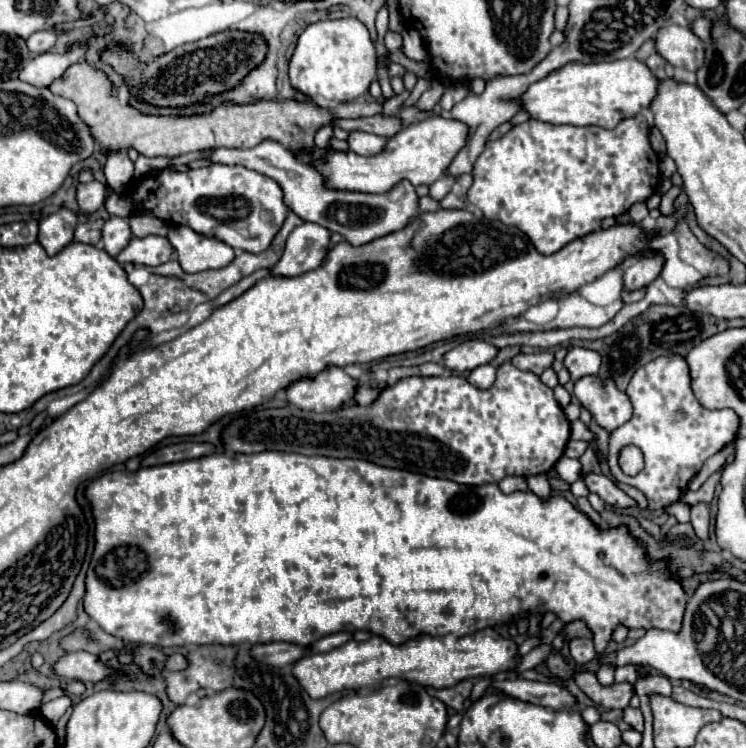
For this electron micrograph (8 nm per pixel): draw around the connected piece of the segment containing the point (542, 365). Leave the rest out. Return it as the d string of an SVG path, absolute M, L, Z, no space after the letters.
M542 352L542 354L516 354L512 358L512 364L520 370L530 370L534 374L542 374L542 370L550 368L554 356L550 352Z

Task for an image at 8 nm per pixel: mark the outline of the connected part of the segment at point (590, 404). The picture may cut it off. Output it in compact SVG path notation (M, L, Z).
M584 376L574 384L574 396L590 412L594 422L608 432L632 418L632 402L626 392L616 388L612 378Z

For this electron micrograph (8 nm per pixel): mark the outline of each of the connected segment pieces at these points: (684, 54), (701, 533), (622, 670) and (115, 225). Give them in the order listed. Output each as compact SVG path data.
M668 24L660 28L652 40L656 44L656 52L672 66L682 66L696 72L704 62L704 46L690 28Z
M698 502L692 506L692 526L696 530L696 536L706 540L708 538L708 522L710 522L710 510L706 502Z
M632 664L616 668L616 682L630 682L630 684L634 684L636 680L638 680L638 672L636 672L636 668Z
M108 218L104 222L104 228L102 228L102 242L104 242L104 250L110 254L110 256L116 256L132 238L132 232L130 232L130 226L128 226L128 220L126 218Z

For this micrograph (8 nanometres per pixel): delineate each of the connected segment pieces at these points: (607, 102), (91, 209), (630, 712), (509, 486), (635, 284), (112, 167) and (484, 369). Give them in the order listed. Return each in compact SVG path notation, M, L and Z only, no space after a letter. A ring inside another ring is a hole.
M636 58L600 64L574 62L532 84L522 96L522 104L524 110L532 114L532 118L542 122L600 126L612 130L616 128L616 124L620 124L620 120L634 118L642 112L642 108L648 108L656 98L658 84L660 80L652 74L652 70Z
M98 180L88 184L78 184L76 188L76 202L84 214L94 214L104 204L104 184Z
M632 706L624 708L624 722L630 724L634 730L642 732L644 722L642 722L642 712L640 712L640 708L632 708Z
M506 476L498 486L500 486L500 490L502 490L504 494L516 492L516 490L526 490L526 488L528 488L526 478L520 478L520 476Z
M660 252L652 256L640 256L628 262L628 266L624 268L624 276L622 276L624 288L628 288L628 292L646 288L654 278L658 278L662 264L664 264L664 258Z
M118 152L118 154L108 156L108 160L104 164L104 176L106 176L108 186L114 192L126 190L134 178L134 164L128 160L128 154Z
M482 364L482 366L474 368L466 380L476 388L490 388L496 380L496 368L490 364Z

